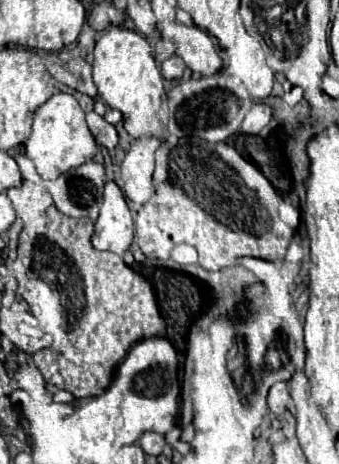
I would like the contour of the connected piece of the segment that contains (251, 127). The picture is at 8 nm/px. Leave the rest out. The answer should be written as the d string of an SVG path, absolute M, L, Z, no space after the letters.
M255 104L243 118L241 130L247 134L261 134L267 128L271 130L275 124L273 120L273 108L267 104Z

